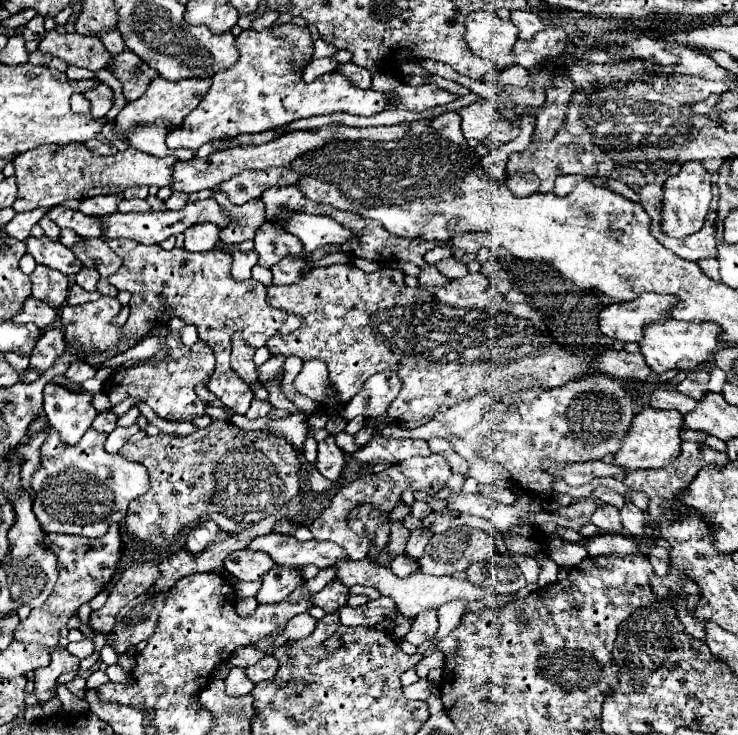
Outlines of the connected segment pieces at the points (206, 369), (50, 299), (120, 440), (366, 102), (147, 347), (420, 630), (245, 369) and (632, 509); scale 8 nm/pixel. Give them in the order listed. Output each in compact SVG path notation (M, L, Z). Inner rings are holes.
M168 338L170 344L170 356L164 362L144 362L128 372L124 372L124 384L118 382L118 378L108 378L104 382L104 394L110 398L112 404L120 404L128 396L138 396L142 398L160 418L168 420L186 420L190 422L194 416L202 416L204 408L208 406L198 398L194 392L196 384L206 384L208 376L212 374L214 368L214 356L212 348L206 344L196 342L194 346L184 346L178 340Z
M36 266L30 276L32 280L32 296L36 300L46 302L52 308L60 308L68 296L68 278L56 270Z
M134 424L134 426L130 426L130 428L116 428L112 434L108 434L108 438L106 438L106 452L112 452L112 454L116 454L126 442L128 442L128 438L132 436L132 434L136 434L140 430L140 426L138 424Z
M292 22L280 24L280 26L274 24L266 30L268 32L244 30L236 38L236 50L240 54L240 60L236 64L232 64L230 68L214 74L210 92L204 96L204 100L198 104L198 108L192 110L190 116L184 118L182 128L176 128L174 132L170 132L170 136L168 136L170 148L180 148L180 146L182 148L200 148L202 144L206 144L210 140L218 140L218 138L226 138L226 136L234 138L242 132L264 132L264 130L270 130L270 128L276 128L276 126L282 126L282 124L288 124L288 122L300 120L300 118L310 118L310 116L320 116L320 114L346 112L346 114L356 114L356 116L374 116L396 104L396 98L392 94L376 92L372 88L370 90L356 88L340 72L322 74L314 82L306 84L302 80L302 72L304 72L304 66L312 60L312 52L314 52L314 42L310 38L310 30L300 28Z
M150 335L139 342L136 346L130 348L122 354L116 355L114 358L107 360L100 366L95 366L95 370L99 370L105 367L116 367L125 362L126 360L146 360L154 356L158 350L160 350L160 340L155 335ZM150 339L150 341L148 341Z
M428 610L428 612L422 612L420 616L416 616L416 620L414 620L410 632L404 636L404 640L408 640L414 646L420 646L426 640L432 640L436 630L438 630L436 610Z
M236 332L236 336L232 336L232 370L252 388L254 384L262 384L258 368L254 364L254 348L250 344L246 344L246 340L240 336L240 332Z
M632 502L624 504L624 508L620 510L620 518L622 518L622 526L626 528L626 532L630 536L642 536L646 530L644 524L644 512L640 508L636 508Z

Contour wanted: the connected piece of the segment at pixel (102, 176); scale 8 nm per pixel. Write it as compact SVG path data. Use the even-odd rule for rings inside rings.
M72 144L72 148L36 148L16 156L14 160L18 194L12 204L16 212L34 208L52 208L66 200L84 200L98 194L120 194L130 186L170 186L174 158L144 156L144 152L116 152L112 156L100 156L90 152L84 144Z

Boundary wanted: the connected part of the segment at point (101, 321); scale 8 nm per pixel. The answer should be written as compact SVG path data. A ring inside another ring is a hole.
M106 296L82 306L64 306L60 324L64 326L65 342L81 347L84 356L92 350L108 351L117 346L120 326L114 326L112 320L120 308L116 298Z

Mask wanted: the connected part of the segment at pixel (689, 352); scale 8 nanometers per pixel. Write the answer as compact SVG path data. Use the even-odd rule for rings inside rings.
M678 320L652 322L642 332L644 336L638 342L640 352L644 356L644 362L656 374L666 370L684 370L684 372L694 370L702 362L710 360L710 354L716 348L716 336L720 334L720 330L714 324L680 324Z

